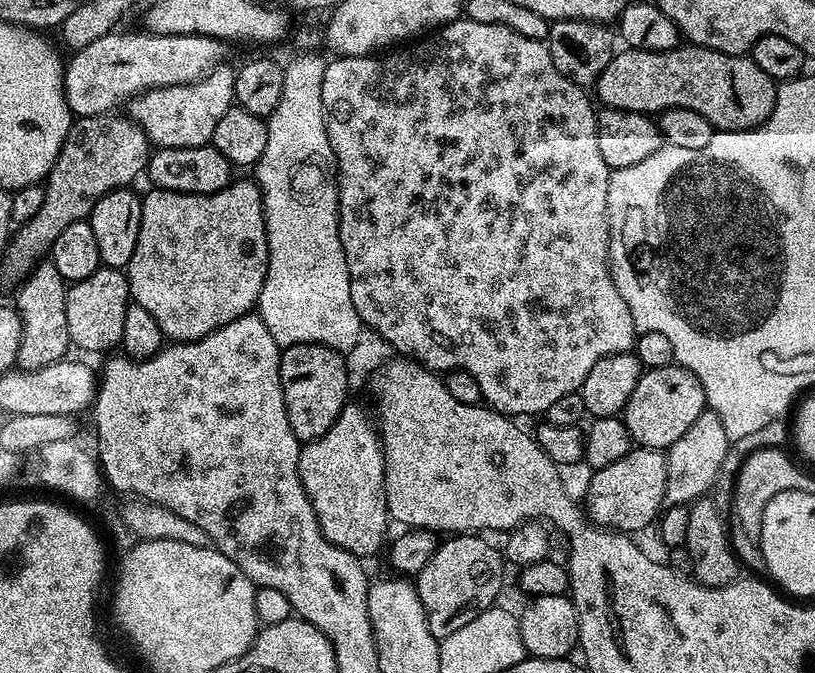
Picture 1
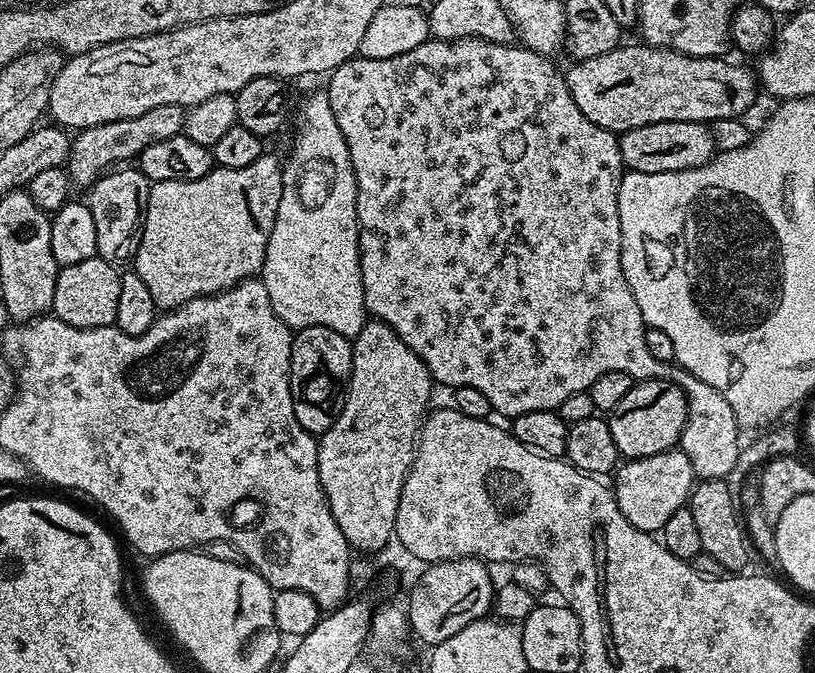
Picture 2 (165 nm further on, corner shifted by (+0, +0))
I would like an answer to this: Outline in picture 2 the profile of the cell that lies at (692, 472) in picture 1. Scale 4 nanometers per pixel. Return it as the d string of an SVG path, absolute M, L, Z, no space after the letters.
M429 38L422 46L414 46L414 50L406 50L406 54L398 54L394 58L350 59L327 77L330 110L334 110L334 122L338 122L342 138L346 138L358 186L356 213L360 227L360 269L367 315L385 320L394 334L398 334L398 338L402 338L402 342L406 342L406 346L422 358L437 385L445 384L448 390L474 386L474 390L486 394L493 413L501 412L505 418L559 409L562 398L587 392L589 386L602 378L602 374L630 374L636 382L669 380L683 390L688 403L688 417L680 435L679 451L686 454L693 473L700 480L723 480L733 469L742 447L740 423L734 418L734 410L730 410L730 402L726 402L714 386L702 382L702 378L694 378L694 374L675 362L654 358L654 354L646 350L646 325L642 310L638 310L638 302L634 302L634 294L626 282L620 261L622 230L618 218L618 190L622 154L617 133L594 126L594 122L578 110L574 98L570 98L565 73L559 72L548 60L551 59L547 55L515 43Z

